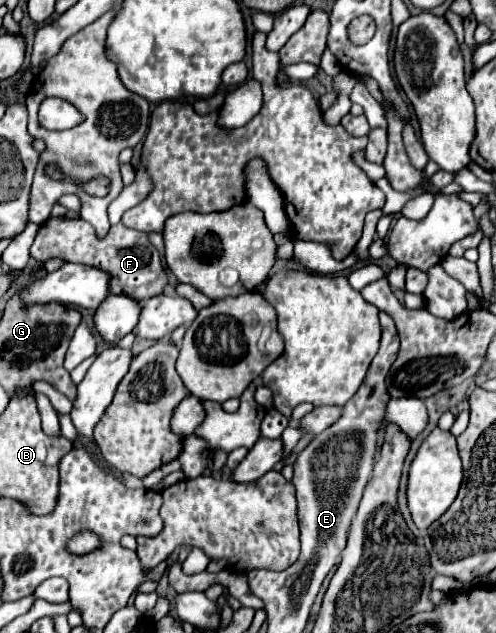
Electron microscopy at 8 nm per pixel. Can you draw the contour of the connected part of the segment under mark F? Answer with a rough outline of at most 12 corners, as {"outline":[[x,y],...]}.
{"outline":[[49,217],[31,245],[105,271],[109,293],[161,295],[167,273],[147,233]]}

